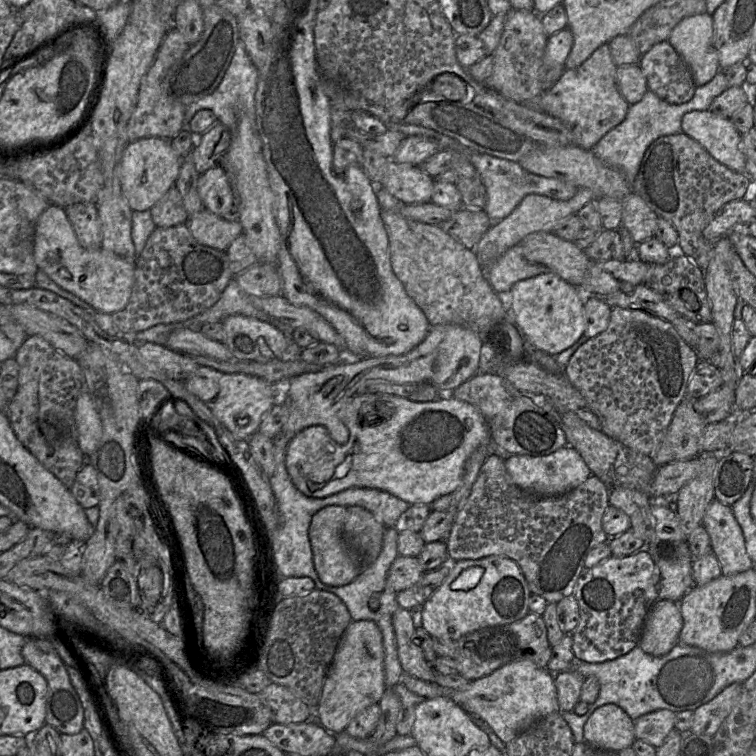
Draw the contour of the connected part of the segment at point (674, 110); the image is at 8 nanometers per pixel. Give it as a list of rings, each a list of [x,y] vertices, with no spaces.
[[[719,70],[710,82],[696,87],[691,100],[682,104],[670,104],[648,90],[639,102],[629,107],[625,119],[607,132],[592,151],[605,164],[619,170],[632,184],[650,144],[659,137],[681,133],[681,121],[686,113],[709,110],[713,100],[728,87],[729,84],[724,72]]]

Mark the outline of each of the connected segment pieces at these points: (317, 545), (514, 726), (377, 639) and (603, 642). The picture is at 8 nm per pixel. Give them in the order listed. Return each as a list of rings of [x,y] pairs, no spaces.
[[[326,506],[313,515],[309,526],[309,540],[314,568],[319,579],[329,586],[344,586],[349,584],[363,569],[360,557],[343,537],[345,513],[345,506]]]
[[[530,660],[512,661],[487,676],[470,681],[462,690],[444,688],[435,682],[426,682],[405,674],[398,684],[404,685],[409,691],[428,699],[451,698],[467,713],[476,714],[485,720],[505,744],[537,720],[559,711],[554,674],[538,667]]]
[[[372,620],[352,621],[342,635],[324,680],[316,721],[328,732],[345,730],[350,721],[367,707],[379,703],[385,690],[383,636]]]
[[[647,549],[625,556],[609,557],[590,569],[583,570],[573,592],[579,605],[579,623],[571,633],[574,657],[589,663],[601,663],[627,654],[637,645],[647,615],[658,600],[657,569]]]

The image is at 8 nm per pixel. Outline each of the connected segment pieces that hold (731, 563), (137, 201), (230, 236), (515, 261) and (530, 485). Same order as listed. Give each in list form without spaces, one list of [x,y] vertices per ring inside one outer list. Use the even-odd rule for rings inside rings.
[[[714,499],[704,514],[702,525],[710,537],[711,550],[719,561],[722,575],[734,575],[753,567],[731,506]]]
[[[144,137],[128,143],[118,164],[118,177],[123,196],[131,210],[150,210],[174,186],[180,167],[181,158],[168,139]]]
[[[203,208],[187,220],[195,240],[205,246],[225,251],[242,233],[238,220],[227,220]]]
[[[518,244],[508,249],[488,270],[487,280],[498,295],[506,295],[521,280],[535,277],[547,270],[526,260]]]
[[[569,445],[543,456],[512,455],[505,459],[505,468],[516,486],[543,497],[563,495],[582,484],[591,475],[581,455]]]

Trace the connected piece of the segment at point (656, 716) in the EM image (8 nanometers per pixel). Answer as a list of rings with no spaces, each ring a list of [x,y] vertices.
[[[662,709],[649,712],[634,720],[635,738],[659,748],[673,730],[676,713]]]

